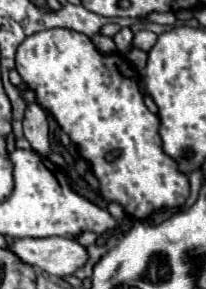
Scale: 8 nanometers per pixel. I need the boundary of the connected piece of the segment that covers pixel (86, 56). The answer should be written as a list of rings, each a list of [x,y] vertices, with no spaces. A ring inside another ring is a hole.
[[[48,29],[28,37],[16,53],[16,71],[36,91],[36,99],[42,109],[48,109],[60,127],[68,133],[72,143],[78,145],[80,155],[92,165],[96,179],[100,181],[100,191],[106,201],[118,201],[128,215],[134,219],[146,219],[156,209],[178,207],[188,199],[190,183],[184,173],[178,171],[176,163],[162,151],[162,141],[158,135],[158,117],[144,105],[142,93],[138,89],[138,79],[134,69],[124,61],[122,55],[102,55],[92,41],[72,29]],[[112,149],[120,149],[120,157],[112,163],[104,155]]]

